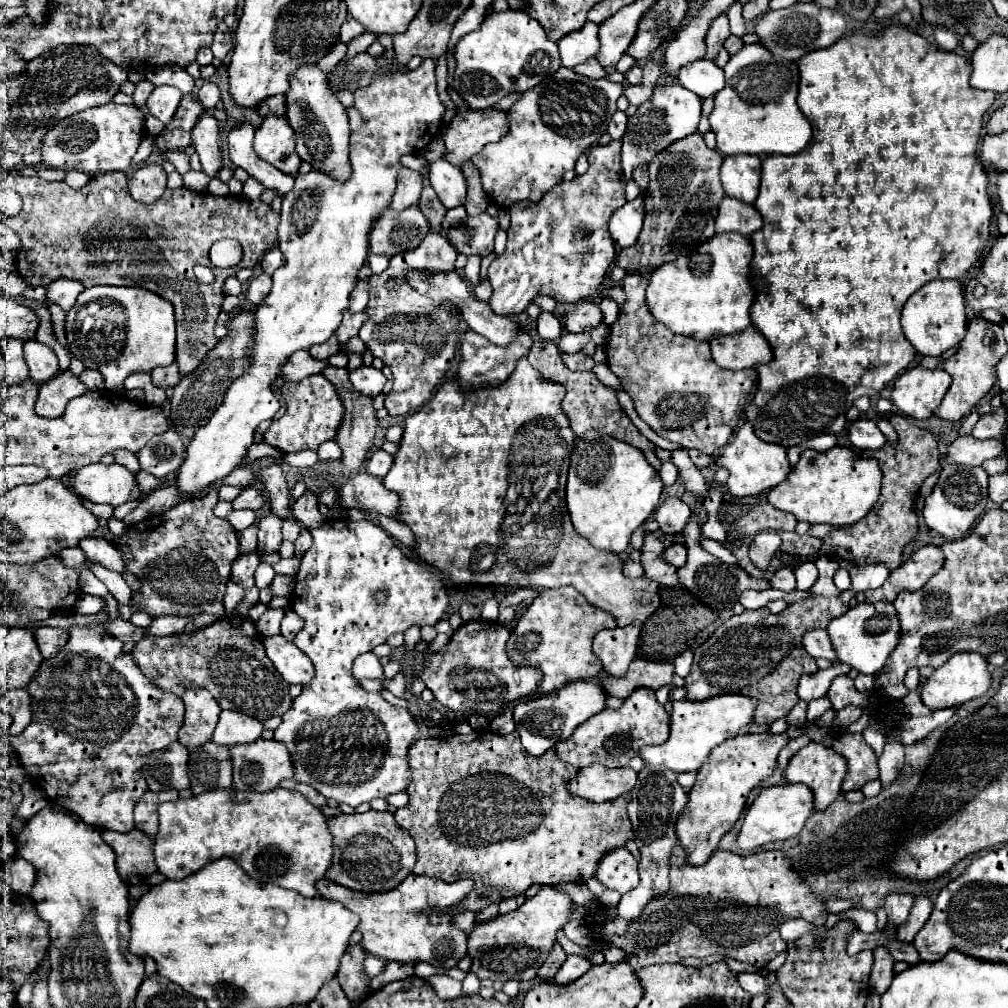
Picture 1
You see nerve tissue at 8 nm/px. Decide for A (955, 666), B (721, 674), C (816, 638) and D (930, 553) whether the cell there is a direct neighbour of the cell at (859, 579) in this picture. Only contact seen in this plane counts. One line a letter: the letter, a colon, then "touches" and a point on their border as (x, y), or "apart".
A: apart
B: touches (842, 600)
C: apart
D: touches (881, 585)

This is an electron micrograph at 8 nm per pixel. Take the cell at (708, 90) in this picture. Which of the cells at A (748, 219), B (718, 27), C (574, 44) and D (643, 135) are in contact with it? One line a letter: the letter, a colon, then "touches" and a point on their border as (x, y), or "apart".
A: apart
B: touches (708, 59)
C: apart
D: touches (690, 91)

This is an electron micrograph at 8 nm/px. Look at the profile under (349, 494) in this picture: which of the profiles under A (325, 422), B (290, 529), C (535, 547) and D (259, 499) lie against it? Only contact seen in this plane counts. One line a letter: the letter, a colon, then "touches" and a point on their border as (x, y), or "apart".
A: apart
B: apart
C: touches (396, 493)
D: apart

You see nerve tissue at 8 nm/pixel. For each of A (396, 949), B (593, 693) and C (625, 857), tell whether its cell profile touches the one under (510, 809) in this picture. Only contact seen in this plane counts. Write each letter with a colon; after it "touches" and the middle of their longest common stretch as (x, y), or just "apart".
A: touches (450, 882)
B: touches (526, 750)
C: touches (604, 855)

